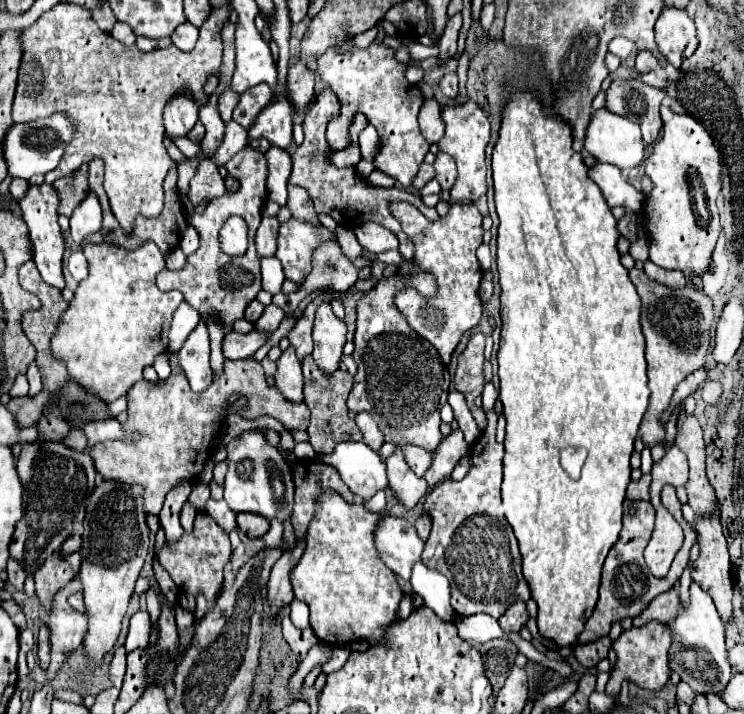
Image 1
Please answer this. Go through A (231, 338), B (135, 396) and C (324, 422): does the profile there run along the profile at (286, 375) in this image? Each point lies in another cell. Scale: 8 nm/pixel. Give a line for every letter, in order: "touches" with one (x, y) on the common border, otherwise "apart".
A: apart
B: touches (285, 396)
C: touches (302, 380)

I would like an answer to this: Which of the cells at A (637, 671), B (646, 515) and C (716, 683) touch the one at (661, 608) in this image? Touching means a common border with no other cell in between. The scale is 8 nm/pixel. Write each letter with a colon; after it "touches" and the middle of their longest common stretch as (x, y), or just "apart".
A: touches (650, 621)
B: touches (650, 601)
C: touches (676, 616)

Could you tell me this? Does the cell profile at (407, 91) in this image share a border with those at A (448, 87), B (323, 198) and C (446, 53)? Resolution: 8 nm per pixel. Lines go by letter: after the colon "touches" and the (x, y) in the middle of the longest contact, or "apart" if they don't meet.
A: apart
B: touches (332, 117)
C: apart

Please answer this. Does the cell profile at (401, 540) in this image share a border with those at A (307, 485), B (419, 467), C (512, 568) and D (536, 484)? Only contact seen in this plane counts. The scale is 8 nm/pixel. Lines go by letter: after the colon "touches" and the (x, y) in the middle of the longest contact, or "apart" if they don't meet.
A: apart
B: apart
C: touches (422, 552)
D: apart

